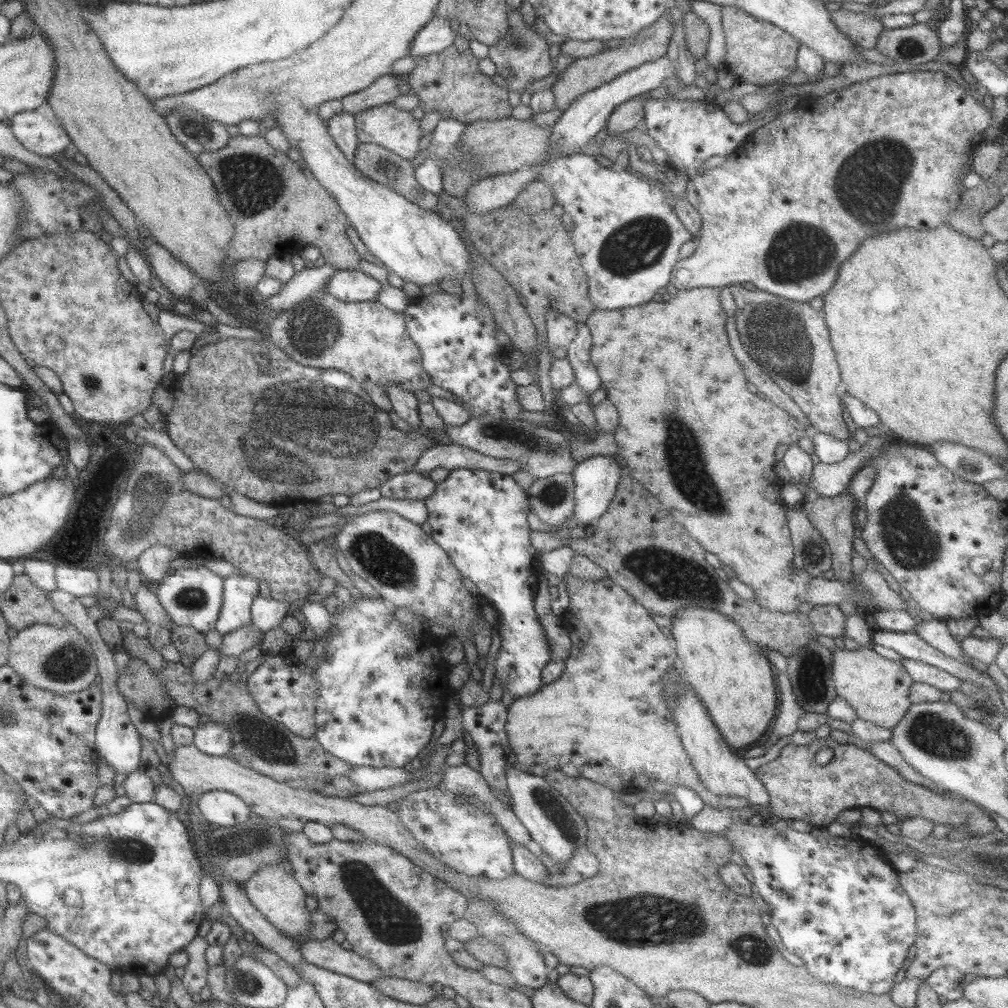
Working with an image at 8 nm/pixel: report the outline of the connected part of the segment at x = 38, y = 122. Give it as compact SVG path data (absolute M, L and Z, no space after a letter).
M23 110L14 114L10 120L10 129L15 140L29 152L42 157L63 153L71 144L67 133L61 126L51 122L36 110Z

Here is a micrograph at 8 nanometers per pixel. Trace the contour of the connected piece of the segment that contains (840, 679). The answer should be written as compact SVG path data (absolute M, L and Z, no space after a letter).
M872 648L837 649L831 652L831 674L836 697L850 704L858 719L883 729L893 729L910 708L911 677L899 661L889 660Z

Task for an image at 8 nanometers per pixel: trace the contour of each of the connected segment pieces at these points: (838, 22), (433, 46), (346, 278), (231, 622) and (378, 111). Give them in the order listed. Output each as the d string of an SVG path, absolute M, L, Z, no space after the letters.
M839 9L836 12L829 12L831 21L835 27L851 39L851 43L861 48L872 48L875 40L879 38L879 32L883 32L881 21L870 14L861 14L857 12L848 12Z
M433 17L413 36L409 44L409 55L418 57L438 53L453 44L454 40L455 33L451 30L449 22L441 17Z
M357 268L336 270L328 279L325 291L343 302L375 301L380 283Z
M231 573L222 582L222 600L214 629L221 636L251 623L250 604L259 594L259 581L247 573Z
M381 104L356 112L354 122L358 142L379 145L408 161L418 154L422 134L410 111Z

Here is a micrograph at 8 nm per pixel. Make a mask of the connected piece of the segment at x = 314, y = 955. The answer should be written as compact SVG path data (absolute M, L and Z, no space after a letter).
M331 936L323 940L301 941L300 952L305 963L351 977L353 980L367 983L383 976L375 964L356 955L355 951L343 949L331 939Z

